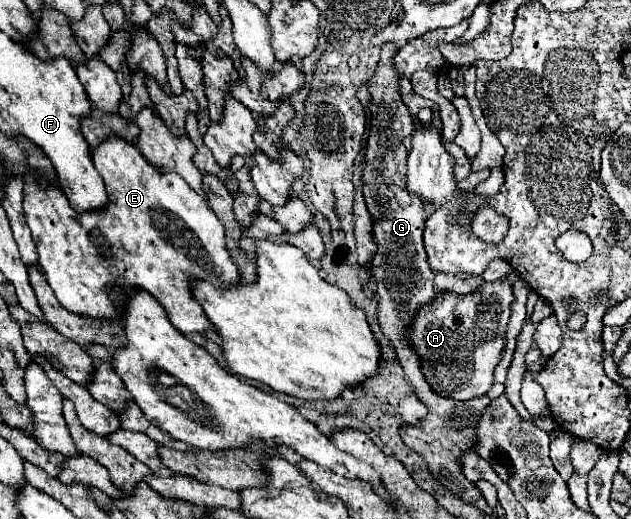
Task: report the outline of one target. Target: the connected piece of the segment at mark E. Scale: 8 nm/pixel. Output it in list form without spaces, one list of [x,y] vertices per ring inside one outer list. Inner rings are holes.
[[[109,134],[91,150],[93,164],[105,182],[109,202],[99,210],[79,214],[71,208],[63,190],[57,184],[39,184],[35,176],[23,176],[23,210],[25,220],[31,228],[37,244],[39,266],[45,272],[49,286],[63,308],[91,316],[91,318],[119,318],[119,288],[139,286],[147,290],[169,314],[171,324],[187,332],[207,332],[211,324],[203,308],[191,296],[193,280],[209,280],[215,286],[237,284],[241,280],[235,264],[225,248],[225,228],[207,206],[205,198],[199,196],[177,172],[159,172],[147,158],[119,134]]]

